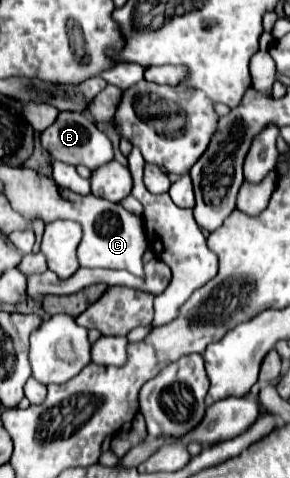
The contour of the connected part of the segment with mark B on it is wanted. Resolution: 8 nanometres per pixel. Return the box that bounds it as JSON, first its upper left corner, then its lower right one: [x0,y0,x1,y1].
[39,112,113,170]

